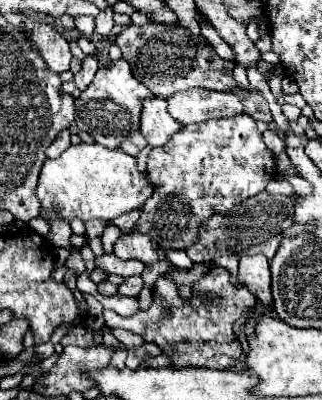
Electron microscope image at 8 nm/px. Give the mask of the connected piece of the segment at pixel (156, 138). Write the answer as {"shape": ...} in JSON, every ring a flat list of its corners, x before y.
{"shape":[[148,97,142,101,142,123,140,133,146,137,150,147,164,145,174,133,178,133,182,125,170,117,166,111,166,101,160,97]]}

